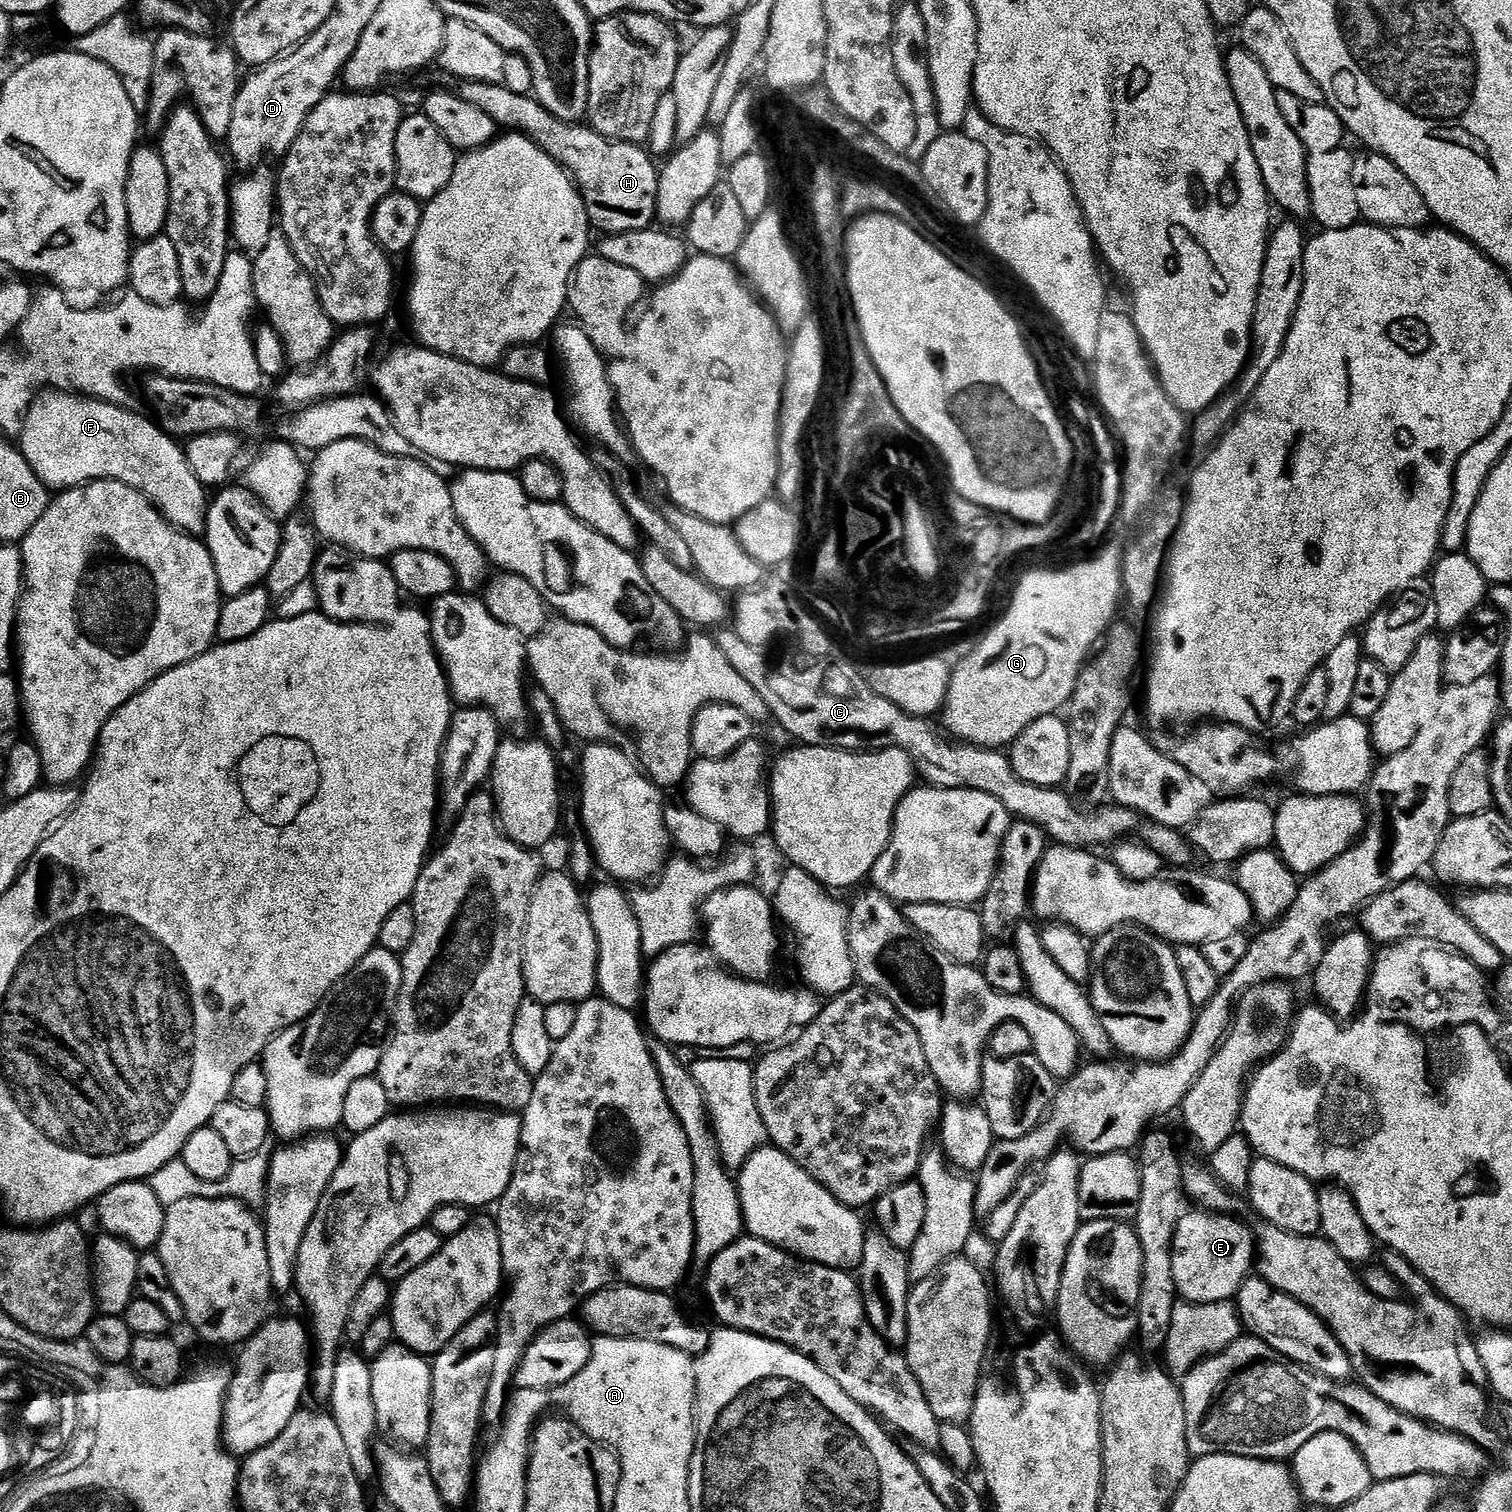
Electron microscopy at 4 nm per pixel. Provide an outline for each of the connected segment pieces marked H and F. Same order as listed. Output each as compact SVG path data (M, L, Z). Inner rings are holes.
M464 82L459 87L460 99L470 107L486 114L501 129L529 136L542 151L554 158L554 162L564 167L586 204L588 223L593 229L601 228L601 233L615 234L653 227L657 219L660 173L657 161L641 145L607 140L584 122L564 124L554 118L546 106L539 104L535 95L514 94L514 90L503 84Z
M41 391L24 416L18 447L49 490L79 488L94 480L117 480L141 492L175 528L189 534L203 533L210 496L194 478L184 448L151 419L143 420L125 410L79 394Z

